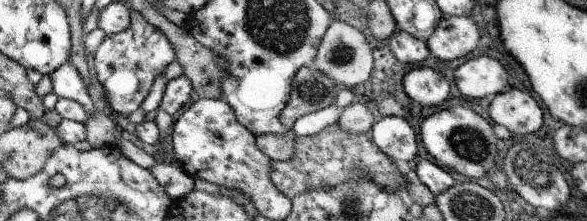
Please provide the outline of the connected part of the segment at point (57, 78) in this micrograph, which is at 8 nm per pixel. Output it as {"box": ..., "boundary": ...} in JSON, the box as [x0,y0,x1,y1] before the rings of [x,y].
{"box":[50,61,99,121],"boundary":[[[65,61],[55,72],[50,75],[53,85],[53,92],[59,98],[68,98],[77,101],[86,111],[87,121],[99,111],[94,106],[87,90],[87,82],[80,75],[80,72],[72,65],[72,62]]]}

